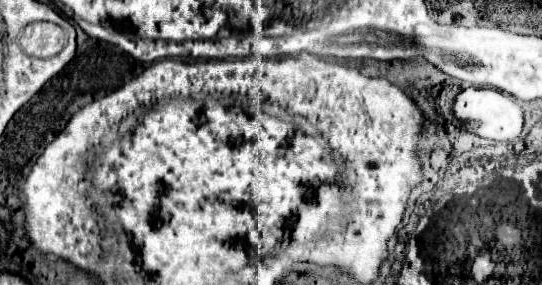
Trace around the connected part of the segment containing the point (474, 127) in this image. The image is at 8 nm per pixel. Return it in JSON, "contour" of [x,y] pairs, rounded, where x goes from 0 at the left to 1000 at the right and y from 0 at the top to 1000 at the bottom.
{"contour":[[[858,309],[836,351],[836,407],[851,421],[851,442],[869,470],[913,498],[932,498],[954,484],[965,449],[965,379],[943,351],[935,330],[906,309]]]}

